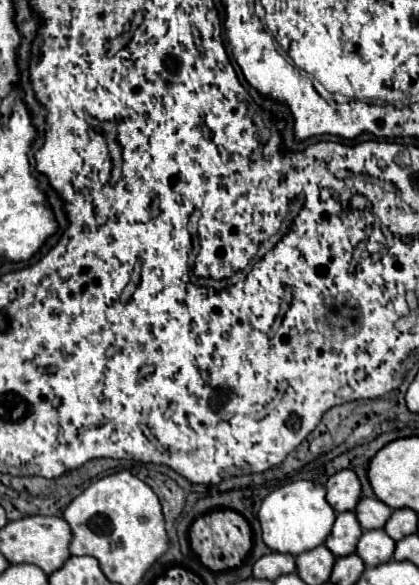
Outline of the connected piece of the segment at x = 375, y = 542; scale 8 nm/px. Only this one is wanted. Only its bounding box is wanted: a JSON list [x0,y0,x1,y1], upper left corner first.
[356,530,396,566]

